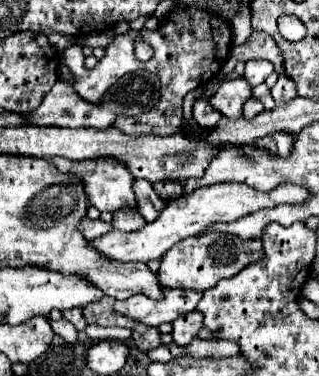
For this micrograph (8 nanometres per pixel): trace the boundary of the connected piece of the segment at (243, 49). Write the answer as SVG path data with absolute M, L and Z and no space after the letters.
M251 32L251 38L241 44L241 46L233 46L229 52L229 58L223 64L223 74L231 74L237 62L247 62L247 60L269 60L275 66L277 74L283 74L283 58L281 58L281 50L275 44L275 40L269 34Z

